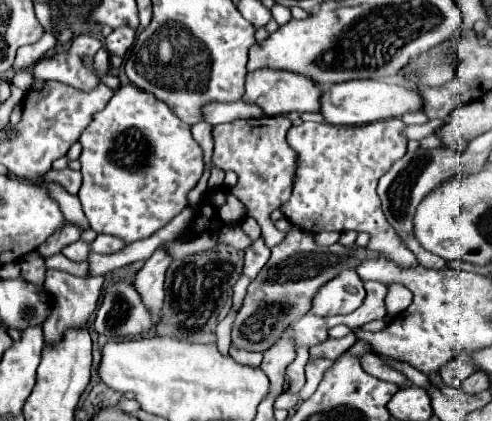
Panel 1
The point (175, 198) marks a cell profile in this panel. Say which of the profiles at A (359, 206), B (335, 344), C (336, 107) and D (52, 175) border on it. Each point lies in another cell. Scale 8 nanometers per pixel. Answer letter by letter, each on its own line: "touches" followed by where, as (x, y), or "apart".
A: apart
B: apart
C: apart
D: touches (82, 182)

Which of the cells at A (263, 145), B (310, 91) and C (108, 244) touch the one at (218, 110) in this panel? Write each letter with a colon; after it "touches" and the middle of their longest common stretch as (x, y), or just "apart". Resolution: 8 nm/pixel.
A: touches (239, 118)
B: touches (255, 103)
C: apart

